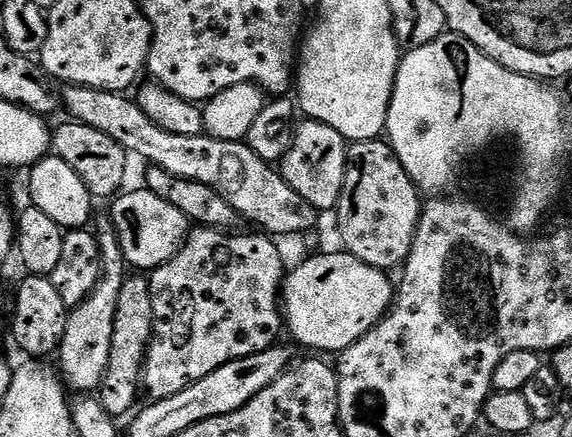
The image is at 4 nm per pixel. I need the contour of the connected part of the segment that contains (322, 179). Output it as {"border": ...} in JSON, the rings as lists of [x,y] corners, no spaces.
{"border":[[[312,120],[298,121],[293,132],[293,142],[279,163],[281,179],[295,188],[295,192],[299,192],[299,196],[303,196],[303,200],[307,200],[307,204],[317,211],[336,211],[337,201],[343,192],[348,151],[347,139],[335,132],[335,128]]]}

